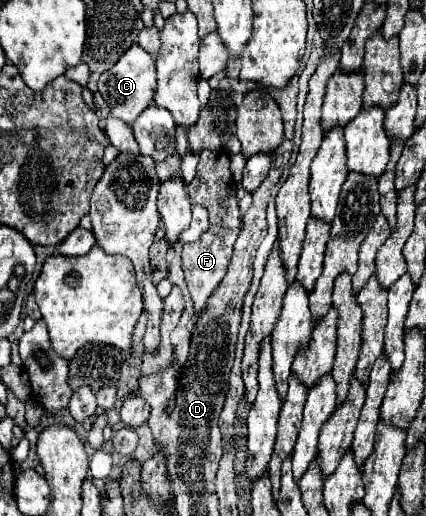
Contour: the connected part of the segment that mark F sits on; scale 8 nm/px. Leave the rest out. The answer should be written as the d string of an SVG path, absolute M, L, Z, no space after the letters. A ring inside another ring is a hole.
M201 149L199 151L199 165L193 181L187 185L187 193L191 203L199 203L209 211L209 229L201 235L199 241L193 245L183 245L183 271L189 293L193 297L197 315L203 313L207 297L227 273L227 265L231 261L235 239L241 231L241 211L235 199L235 183L229 171L229 153L225 149Z

